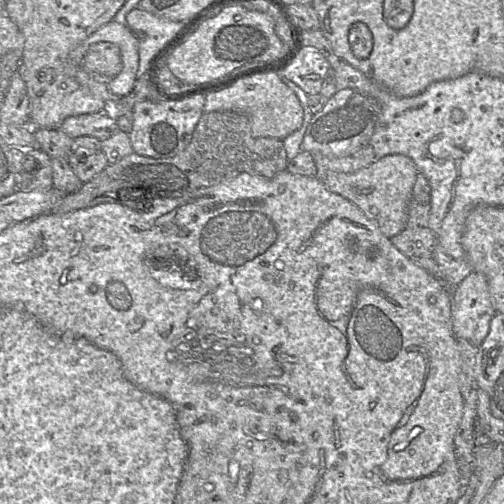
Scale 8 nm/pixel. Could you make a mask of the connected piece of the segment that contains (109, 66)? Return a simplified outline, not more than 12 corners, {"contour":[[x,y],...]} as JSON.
{"contour":[[90,45],[81,61],[88,73],[116,77],[123,68],[120,48]]}

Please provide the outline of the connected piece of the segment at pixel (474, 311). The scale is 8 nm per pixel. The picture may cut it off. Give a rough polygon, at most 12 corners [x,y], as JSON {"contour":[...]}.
{"contour":[[473,271],[451,290],[457,340],[480,346],[495,314],[488,281]]}

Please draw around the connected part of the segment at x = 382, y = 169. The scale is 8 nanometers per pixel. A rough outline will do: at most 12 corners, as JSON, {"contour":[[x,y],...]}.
{"contour":[[387,155],[354,173],[318,170],[387,238],[404,230],[417,176]]}

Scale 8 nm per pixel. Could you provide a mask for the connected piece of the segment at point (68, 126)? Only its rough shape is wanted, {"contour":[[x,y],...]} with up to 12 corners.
{"contour":[[102,111],[70,116],[58,129],[73,139],[103,141],[118,130]]}

